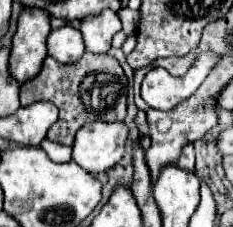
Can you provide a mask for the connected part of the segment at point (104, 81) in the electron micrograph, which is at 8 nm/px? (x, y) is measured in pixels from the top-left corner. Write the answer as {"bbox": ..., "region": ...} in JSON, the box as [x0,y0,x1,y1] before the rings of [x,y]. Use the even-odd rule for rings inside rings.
{"bbox":[20,52,128,146],"region":[[[84,52],[78,62],[60,64],[52,56],[44,60],[40,74],[20,86],[20,106],[30,106],[36,100],[50,100],[58,106],[58,122],[48,130],[48,138],[72,146],[78,128],[90,122],[122,122],[126,116],[126,86],[128,80],[118,60],[110,54]]]}

